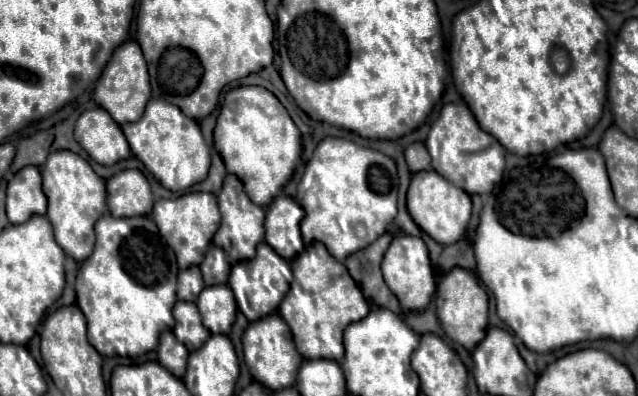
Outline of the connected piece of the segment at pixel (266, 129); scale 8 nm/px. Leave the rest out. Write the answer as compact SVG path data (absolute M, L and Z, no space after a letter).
M237 87L225 95L217 117L215 149L223 157L227 173L241 179L249 199L267 207L294 174L302 152L301 133L271 91L263 87Z

